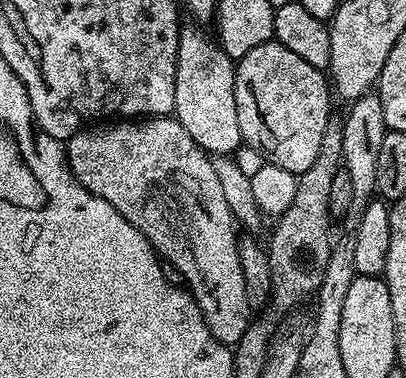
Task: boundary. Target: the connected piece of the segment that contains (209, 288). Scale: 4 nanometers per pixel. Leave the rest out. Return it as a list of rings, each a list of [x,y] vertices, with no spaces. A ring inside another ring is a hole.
[[[144,117],[139,121],[116,121],[108,126],[112,125],[105,131],[81,129],[67,140],[66,162],[69,171],[87,191],[110,201],[110,205],[114,205],[114,209],[118,209],[126,221],[136,226],[163,262],[180,270],[210,333],[214,333],[219,343],[234,345],[242,333],[246,333],[250,308],[236,244],[238,227],[222,195],[221,182],[212,168],[212,159],[201,151],[190,133],[186,133],[186,129],[182,129],[174,117]]]

